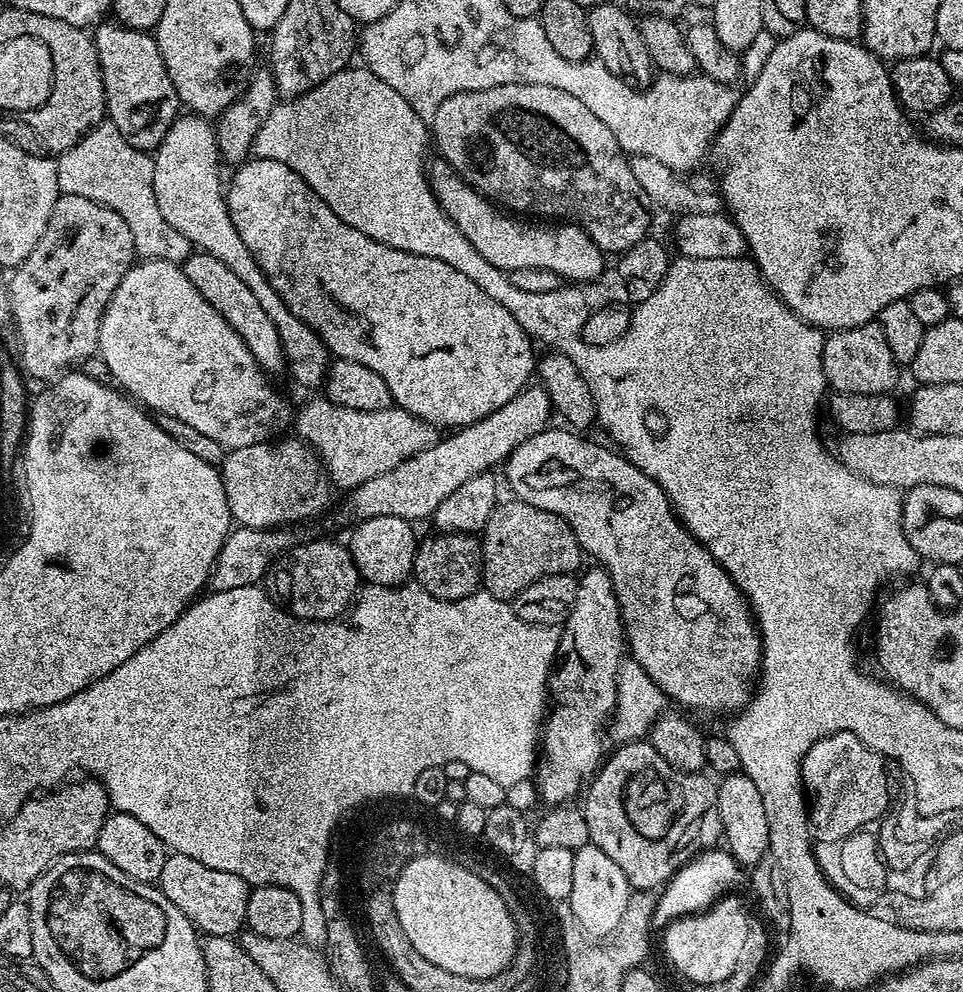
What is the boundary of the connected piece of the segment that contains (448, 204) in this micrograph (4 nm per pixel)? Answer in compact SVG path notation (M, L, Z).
M442 158L427 165L428 184L442 210L458 226L460 233L490 262L504 273L534 266L538 270L554 270L568 282L596 280L604 272L605 253L576 224L567 222L529 222L512 214L505 214L491 200L474 190Z

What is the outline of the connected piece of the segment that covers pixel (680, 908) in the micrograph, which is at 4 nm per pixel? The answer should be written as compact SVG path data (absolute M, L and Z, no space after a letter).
M709 850L688 861L676 871L675 876L663 885L659 893L656 909L652 915L652 927L663 930L682 916L691 916L712 907L725 894L732 894L735 888L746 884L745 869L727 850Z

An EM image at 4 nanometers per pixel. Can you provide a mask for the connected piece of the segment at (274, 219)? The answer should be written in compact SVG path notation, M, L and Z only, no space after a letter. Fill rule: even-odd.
M249 158L233 172L236 173L233 174L232 181L227 181L226 184L230 222L234 222L234 230L238 230L238 238L246 242L246 250L254 254L254 262L258 262L262 274L266 274L270 286L278 290L278 298L282 298L282 302L290 306L290 314L294 314L294 318L302 318L302 322L306 322L306 326L310 326L310 330L314 330L314 334L322 338L322 342L328 347L333 357L350 362L362 362L362 366L376 371L385 380L386 386L390 386L392 403L395 407L414 414L427 424L435 424L437 429L455 430L494 414L494 410L506 406L510 398L514 398L526 387L531 381L528 380L531 376L533 379L538 368L538 352L532 349L533 337L528 336L526 330L518 326L518 322L514 322L514 314L510 314L506 306L494 302L494 298L484 293L475 282L470 282L470 278L466 278L462 270L454 270L454 266L442 262L439 258L410 254L406 250L398 250L382 242L374 242L374 238L366 238L362 230L354 230L354 226L346 226L346 222L342 222L342 218L338 218L338 214L334 214L334 210L330 210L330 206L326 206L326 202L322 202L322 198L318 198L318 194L314 194L310 186L306 186L306 182L302 182L302 178L282 162Z

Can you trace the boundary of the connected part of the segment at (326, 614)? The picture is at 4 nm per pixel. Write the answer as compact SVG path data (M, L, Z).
M307 540L303 541L302 546L292 548L273 562L263 578L262 587L272 597L273 602L298 620L334 620L343 617L362 587L361 578L352 567L352 555L343 543L335 544L332 540Z

